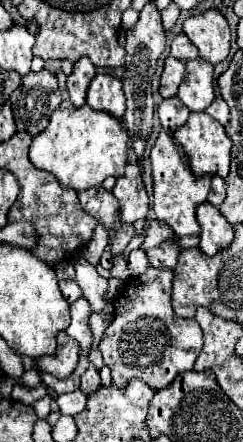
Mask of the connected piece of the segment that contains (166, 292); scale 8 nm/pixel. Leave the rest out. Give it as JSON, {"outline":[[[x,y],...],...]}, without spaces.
{"outline":[[[152,269],[130,279],[124,293],[114,301],[114,319],[100,341],[104,363],[112,369],[112,381],[124,387],[128,379],[138,377],[152,389],[164,389],[180,373],[194,367],[202,349],[202,329],[194,319],[176,317],[170,305],[172,269]]]}

